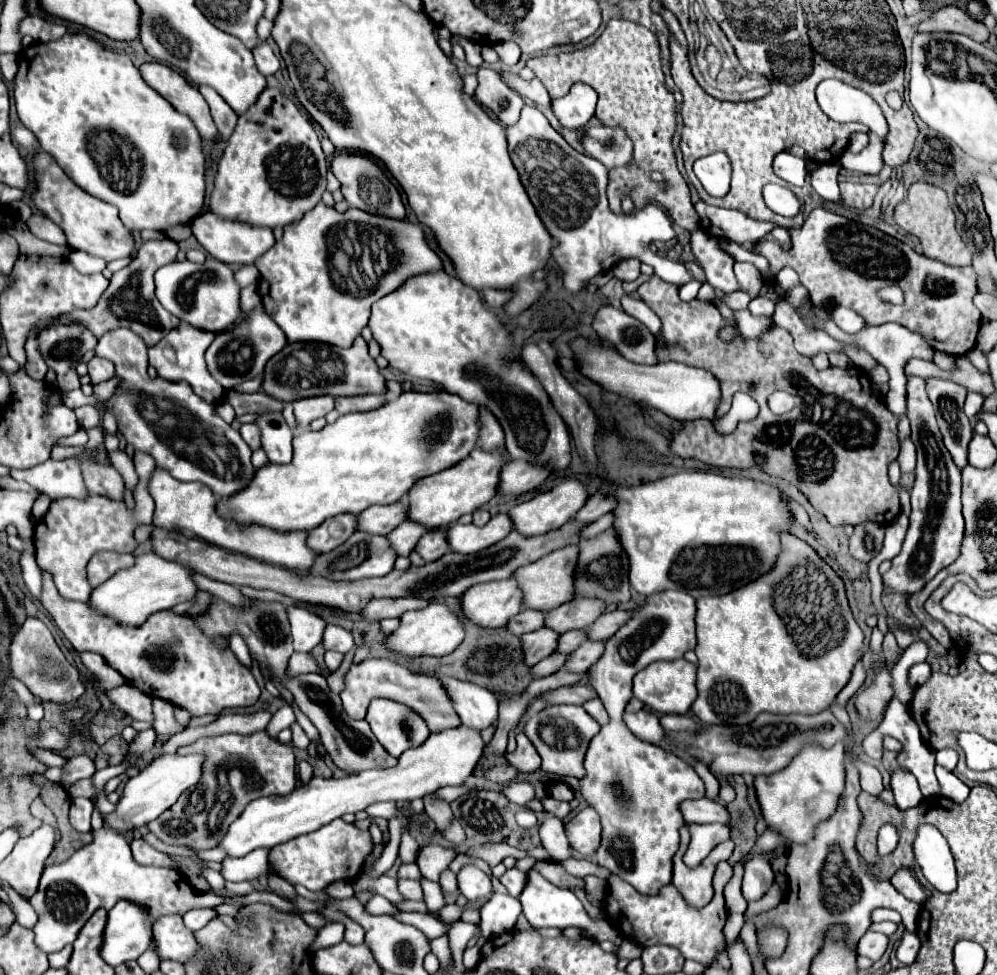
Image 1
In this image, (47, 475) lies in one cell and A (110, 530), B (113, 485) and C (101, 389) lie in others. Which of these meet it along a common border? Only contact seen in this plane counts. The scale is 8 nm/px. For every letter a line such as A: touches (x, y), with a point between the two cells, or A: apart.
A: touches (71, 497)
B: touches (83, 476)
C: apart

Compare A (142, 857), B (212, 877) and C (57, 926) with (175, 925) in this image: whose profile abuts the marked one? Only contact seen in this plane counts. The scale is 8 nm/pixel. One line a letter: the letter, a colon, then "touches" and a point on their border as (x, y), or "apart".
A: apart
B: apart
C: touches (167, 913)

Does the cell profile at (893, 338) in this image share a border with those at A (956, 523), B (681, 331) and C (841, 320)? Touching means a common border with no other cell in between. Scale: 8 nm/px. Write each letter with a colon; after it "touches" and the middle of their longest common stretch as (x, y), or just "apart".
A: touches (906, 407)
B: touches (894, 416)
C: touches (842, 329)

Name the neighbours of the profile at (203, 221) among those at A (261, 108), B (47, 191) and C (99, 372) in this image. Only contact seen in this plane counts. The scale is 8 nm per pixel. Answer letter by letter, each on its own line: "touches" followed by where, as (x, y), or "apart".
A: touches (240, 220)
B: apart
C: apart

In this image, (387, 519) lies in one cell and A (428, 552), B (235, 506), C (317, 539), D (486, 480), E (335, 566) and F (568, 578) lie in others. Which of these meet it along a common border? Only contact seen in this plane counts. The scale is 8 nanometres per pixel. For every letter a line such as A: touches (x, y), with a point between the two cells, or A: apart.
A: apart
B: touches (380, 504)
C: touches (358, 522)
D: touches (408, 508)
E: touches (372, 533)
F: apart

